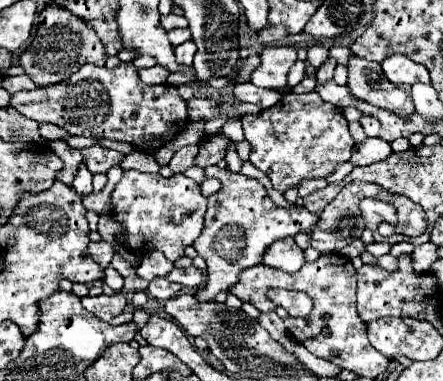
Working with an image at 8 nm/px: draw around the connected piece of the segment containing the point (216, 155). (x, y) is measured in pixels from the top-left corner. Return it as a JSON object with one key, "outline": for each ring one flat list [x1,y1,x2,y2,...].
{"outline":[[209,135,209,139,205,139,205,143,199,149,197,155,197,167,207,167,213,163,219,163,225,157,227,147,231,145,231,139,227,139,225,135]]}

